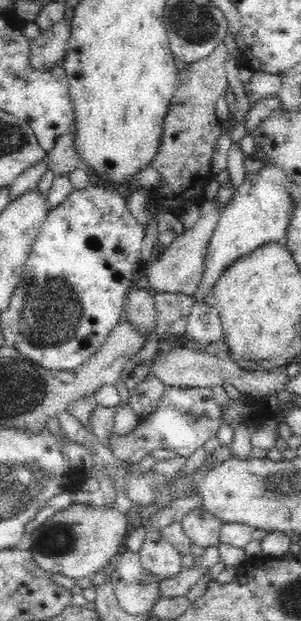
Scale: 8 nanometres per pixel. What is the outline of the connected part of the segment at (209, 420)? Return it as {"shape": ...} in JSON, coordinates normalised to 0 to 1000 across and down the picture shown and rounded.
{"shape":[[[568,623],[545,626],[518,660],[458,675],[452,686],[419,699],[362,696],[355,718],[385,741],[439,741],[458,746],[518,721],[568,721],[591,733],[625,738],[661,718],[721,699],[731,681],[751,678],[718,651],[708,623]]]}

